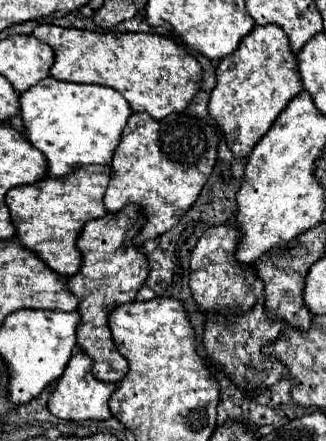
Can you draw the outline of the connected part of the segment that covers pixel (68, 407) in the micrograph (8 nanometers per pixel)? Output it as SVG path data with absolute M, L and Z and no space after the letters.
M75 353L63 375L57 381L57 387L53 389L51 397L49 397L49 411L59 417L59 419L69 419L69 421L105 421L111 419L111 411L109 411L109 397L115 391L113 383L103 383L97 381L91 373L91 359L85 353Z

